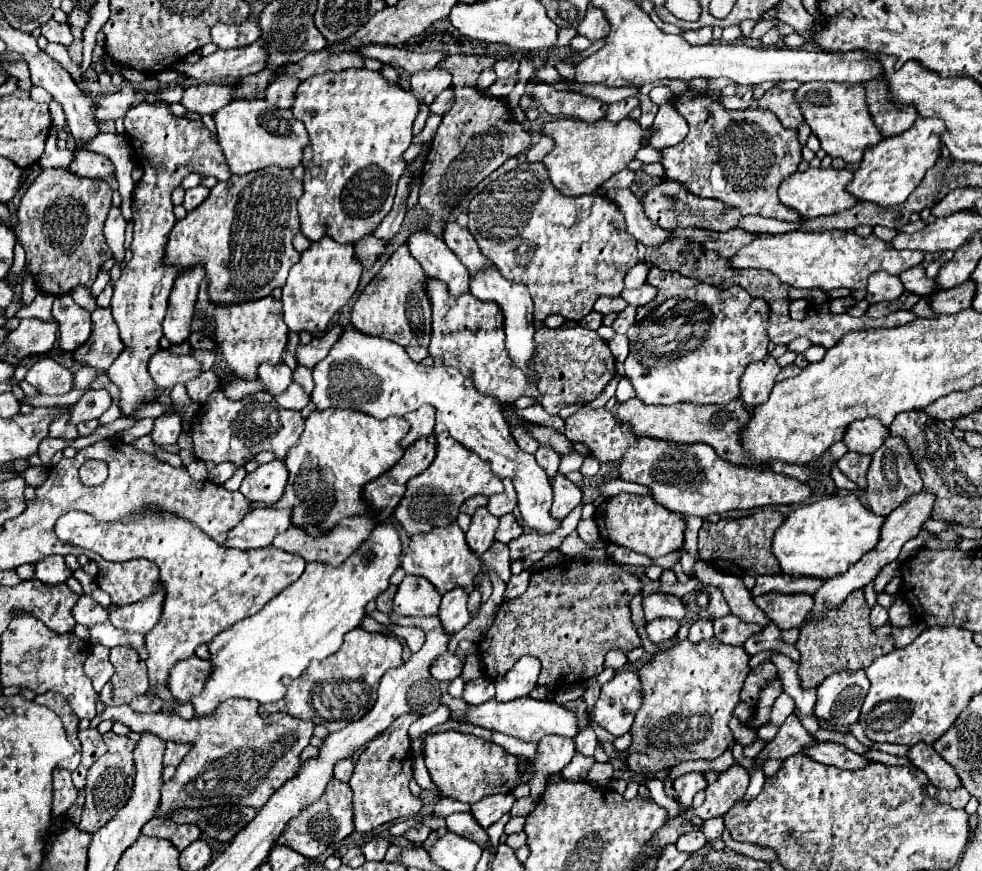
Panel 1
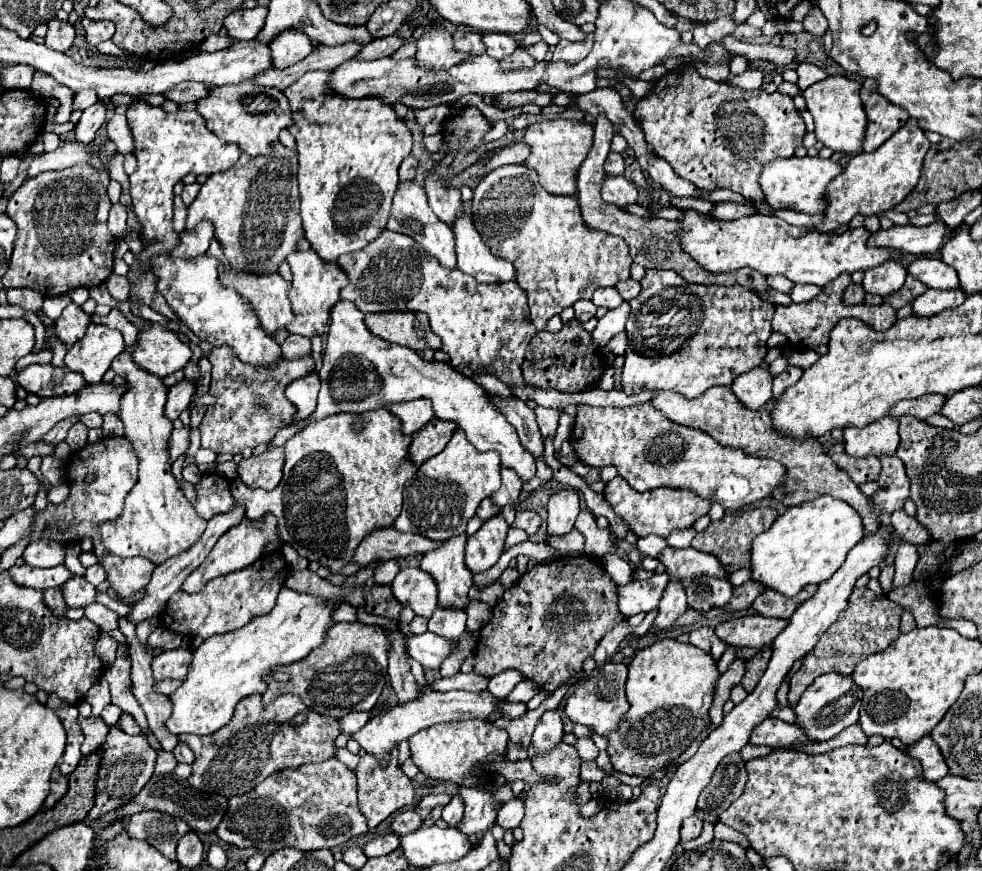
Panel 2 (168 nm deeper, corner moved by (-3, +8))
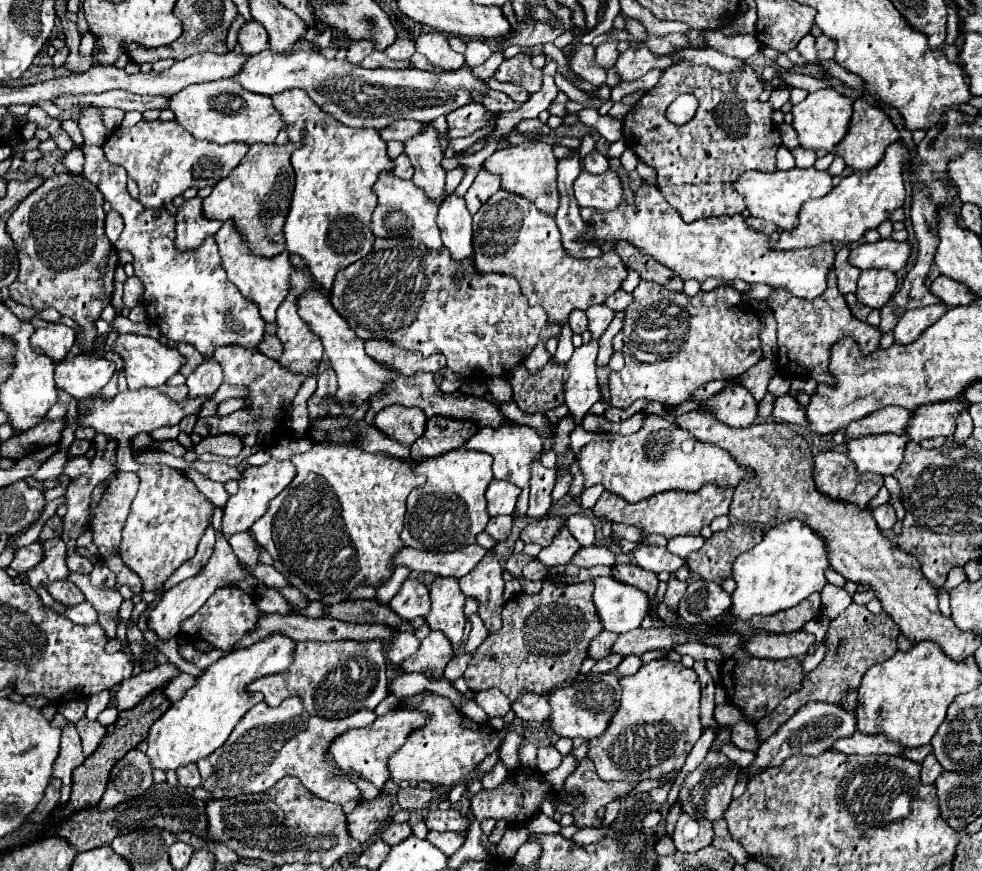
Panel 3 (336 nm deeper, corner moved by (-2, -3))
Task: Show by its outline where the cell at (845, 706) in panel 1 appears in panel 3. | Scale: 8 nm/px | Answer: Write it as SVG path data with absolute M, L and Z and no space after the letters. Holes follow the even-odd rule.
M812 700L810 704L804 704L774 736L762 742L760 750L756 752L754 764L748 768L748 774L756 774L770 766L780 766L786 758L794 754L806 754L806 756L820 756L822 752L830 750L832 744L840 738L852 736L856 732L856 714L848 712L842 704L824 704L820 700Z

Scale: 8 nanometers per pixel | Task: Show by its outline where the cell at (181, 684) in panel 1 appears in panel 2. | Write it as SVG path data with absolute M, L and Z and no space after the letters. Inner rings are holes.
M179 647L173 651L161 651L153 663L153 679L161 681L161 679L185 679L185 673L189 669L189 661L193 659L191 649L187 647Z

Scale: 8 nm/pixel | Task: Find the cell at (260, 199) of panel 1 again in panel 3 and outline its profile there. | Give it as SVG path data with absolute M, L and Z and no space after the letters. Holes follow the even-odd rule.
M288 142L284 146L276 144L254 144L250 146L244 160L220 180L208 198L204 198L202 208L204 216L210 220L232 220L236 232L244 238L248 250L254 256L272 258L286 250L284 244L284 220L292 202L294 188L294 168L290 156L296 150L296 144Z

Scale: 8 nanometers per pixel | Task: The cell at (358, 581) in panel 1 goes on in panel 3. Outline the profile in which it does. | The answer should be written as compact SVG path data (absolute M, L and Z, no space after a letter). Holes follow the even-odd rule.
M274 632L264 640L248 648L238 648L224 654L220 660L210 664L198 678L196 684L174 702L150 728L148 734L148 758L152 768L176 770L190 762L198 762L200 758L212 754L220 748L238 720L254 705L263 701L263 695L258 692L248 692L248 684L270 674L278 674L286 670L294 660L296 640L286 634Z

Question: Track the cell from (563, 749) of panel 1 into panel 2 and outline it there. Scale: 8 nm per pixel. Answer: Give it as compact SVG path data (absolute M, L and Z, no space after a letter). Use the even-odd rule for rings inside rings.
M551 709L551 711L545 711L541 715L531 743L535 745L537 753L543 753L543 751L549 751L555 745L559 745L561 737L563 737L563 723L561 723L559 711Z

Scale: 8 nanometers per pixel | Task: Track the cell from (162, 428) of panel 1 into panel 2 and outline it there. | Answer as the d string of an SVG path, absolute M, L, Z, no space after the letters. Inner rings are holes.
M183 379L177 385L169 387L169 397L167 397L167 405L165 405L165 415L173 421L181 415L183 409L187 409L187 405L191 403L191 397L195 393L195 381Z

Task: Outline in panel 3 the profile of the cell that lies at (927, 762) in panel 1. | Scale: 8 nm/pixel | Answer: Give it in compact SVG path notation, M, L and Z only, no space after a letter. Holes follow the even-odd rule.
M928 754L922 762L922 784L934 784L940 774L942 774L942 766L938 764L934 754Z

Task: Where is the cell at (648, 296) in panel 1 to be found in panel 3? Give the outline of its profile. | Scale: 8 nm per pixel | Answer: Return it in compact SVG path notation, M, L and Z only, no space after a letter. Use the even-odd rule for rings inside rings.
M616 290L612 296L606 298L604 304L608 304L608 306L610 306L612 310L616 310L616 312L626 310L628 304L632 304L632 294L628 294L628 292L624 292L624 290Z

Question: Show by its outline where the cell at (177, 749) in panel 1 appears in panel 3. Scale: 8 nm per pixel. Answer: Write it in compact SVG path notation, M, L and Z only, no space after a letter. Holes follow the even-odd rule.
M186 764L184 768L178 768L176 774L178 774L178 782L182 786L190 786L190 788L200 786L200 774L198 774L198 766L196 764Z

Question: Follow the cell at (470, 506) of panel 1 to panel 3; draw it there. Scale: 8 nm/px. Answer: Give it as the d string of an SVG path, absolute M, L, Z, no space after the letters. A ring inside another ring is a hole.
M496 516L496 518L490 518L488 520L488 526L486 526L486 532L494 538L494 540L504 540L508 534L510 534L510 528L512 528L512 516Z

